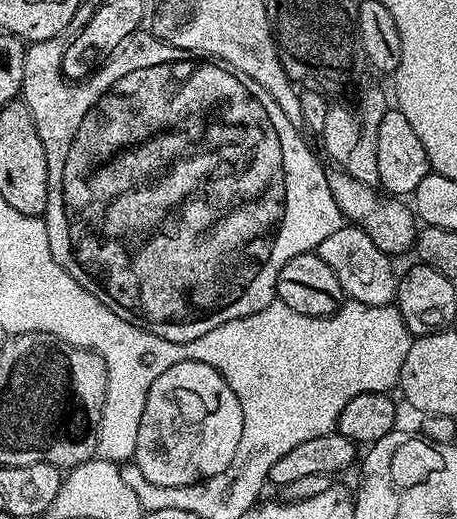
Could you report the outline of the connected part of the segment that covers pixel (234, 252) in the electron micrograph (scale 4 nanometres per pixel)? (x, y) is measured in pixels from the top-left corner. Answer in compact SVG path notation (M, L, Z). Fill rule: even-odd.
M150 31L135 32L132 36L127 36L123 41L114 45L113 51L91 72L86 79L80 79L78 82L72 82L63 75L62 58L64 52L64 41L62 39L46 40L30 45L25 54L25 78L23 79L23 90L21 99L27 108L33 114L33 122L37 126L37 134L41 138L41 146L45 146L45 162L49 166L49 190L47 191L47 211L45 219L47 222L47 233L49 234L49 250L53 250L53 258L73 277L81 287L89 290L97 302L109 306L117 318L125 318L125 322L133 322L133 326L149 330L169 342L189 342L193 338L201 338L201 334L209 334L209 330L214 330L216 326L225 326L225 322L233 322L233 318L241 318L249 314L257 314L265 306L269 306L271 301L276 299L275 287L277 286L277 274L281 274L281 266L289 262L289 258L297 258L297 254L306 252L315 252L341 226L341 213L333 194L327 185L327 172L325 168L319 165L317 157L311 153L311 148L305 141L299 137L300 129L281 114L281 106L273 102L273 98L253 78L241 74L241 70L232 68L230 64L220 64L218 60L210 58L196 58L190 52L183 52L180 48L174 48L163 40L151 35Z

